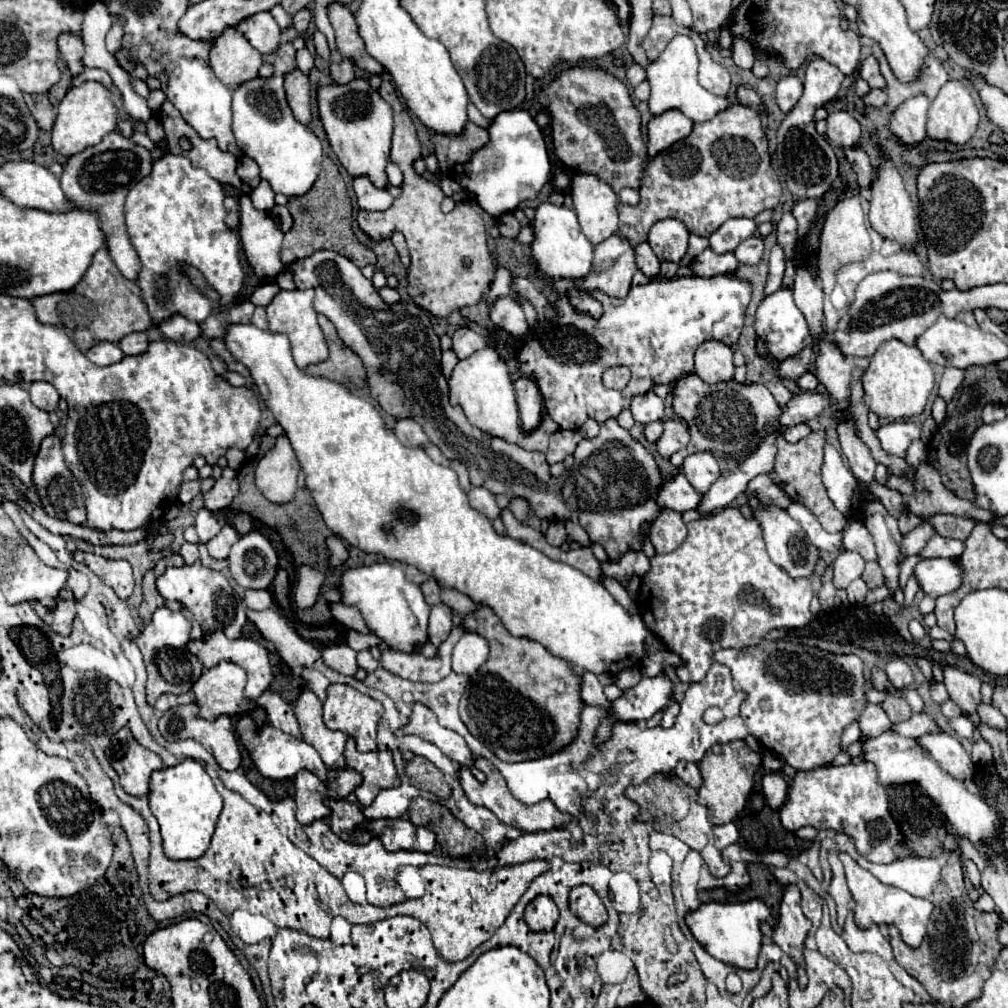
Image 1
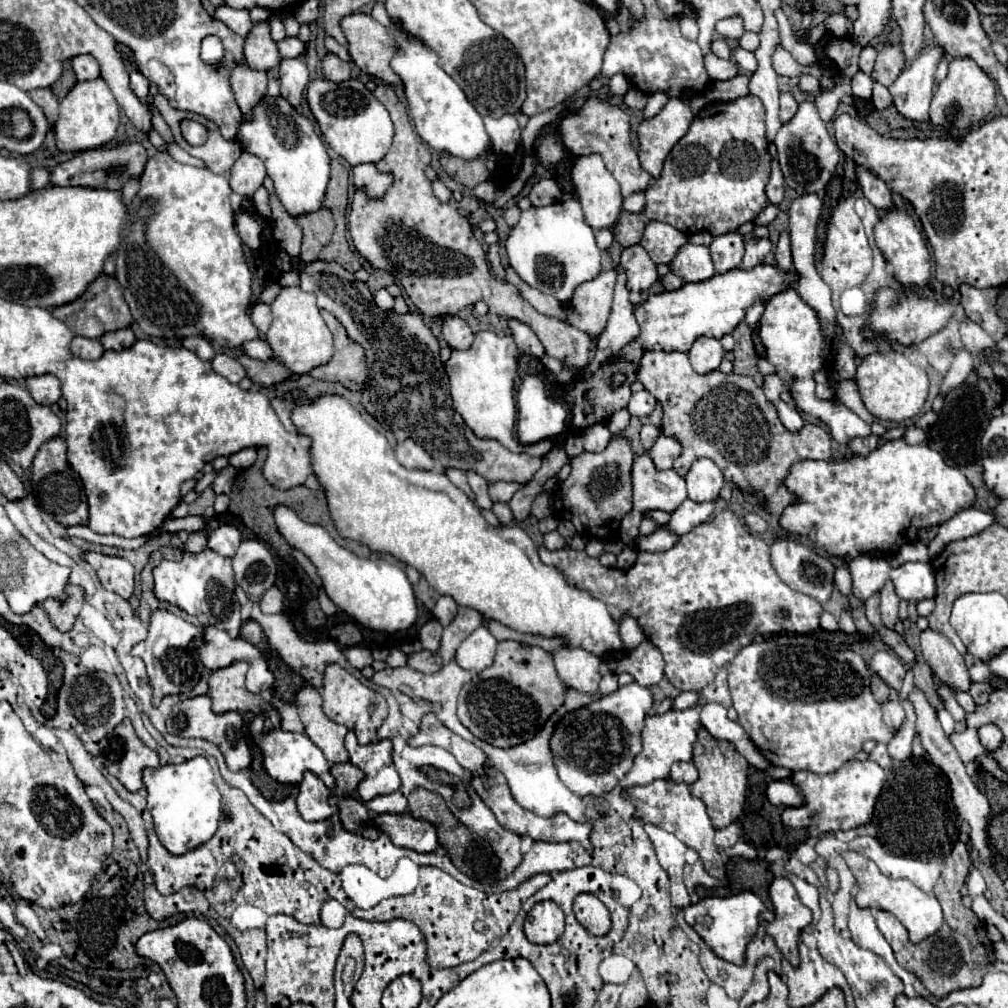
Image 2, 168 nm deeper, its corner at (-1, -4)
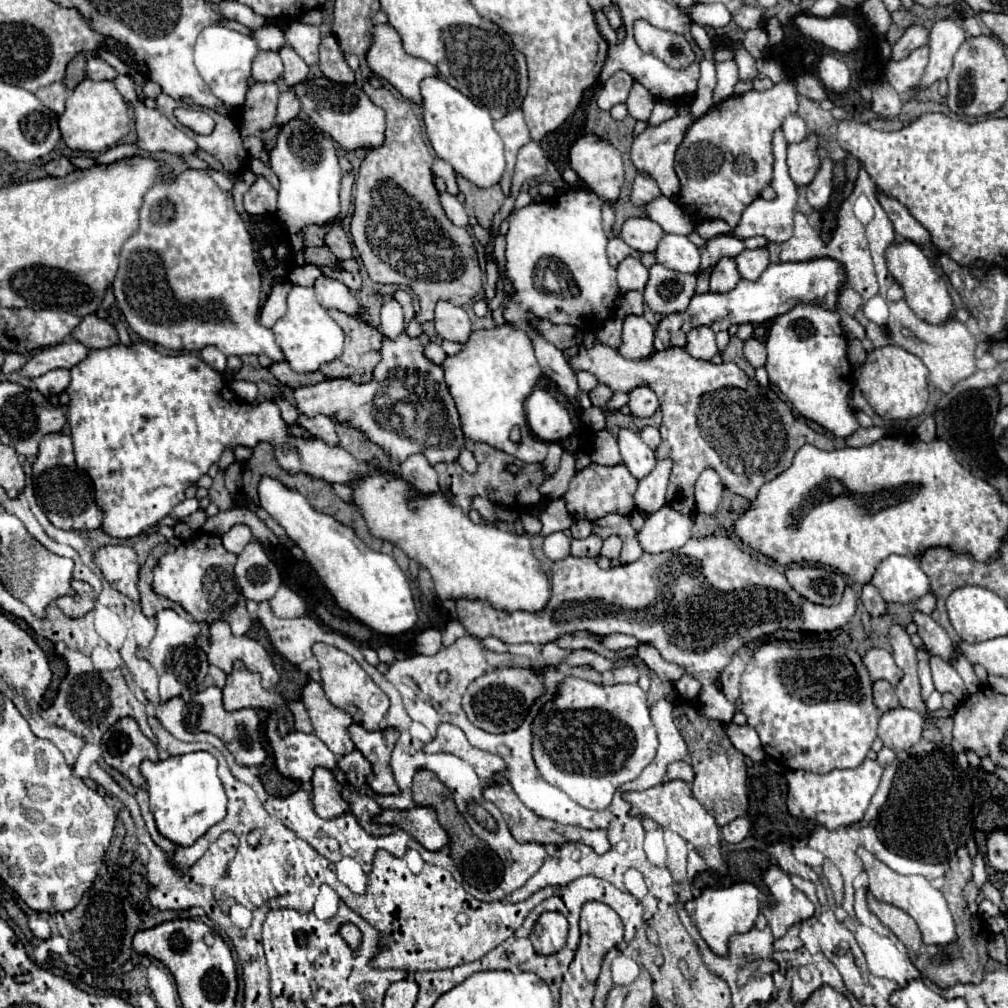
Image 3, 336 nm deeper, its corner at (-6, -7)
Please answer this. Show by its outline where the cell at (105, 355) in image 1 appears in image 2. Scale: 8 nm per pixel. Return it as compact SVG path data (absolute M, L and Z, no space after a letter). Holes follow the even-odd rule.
M73 337L71 345L69 345L69 351L71 351L75 357L81 357L81 359L99 359L105 349L103 349L103 345L101 345L97 339Z

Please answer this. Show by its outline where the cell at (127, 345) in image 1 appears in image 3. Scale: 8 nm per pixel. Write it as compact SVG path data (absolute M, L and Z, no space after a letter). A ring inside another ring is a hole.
M94 314L82 318L82 322L74 330L72 338L86 344L88 348L110 348L110 346L120 344L116 328L108 320L102 320Z

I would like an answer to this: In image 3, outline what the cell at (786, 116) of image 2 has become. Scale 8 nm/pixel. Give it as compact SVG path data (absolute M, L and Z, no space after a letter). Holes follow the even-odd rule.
M790 114L784 124L782 124L782 130L784 130L784 136L786 136L786 142L794 142L794 140L802 140L802 136L806 136L808 128L806 128L806 122L798 116L798 114Z

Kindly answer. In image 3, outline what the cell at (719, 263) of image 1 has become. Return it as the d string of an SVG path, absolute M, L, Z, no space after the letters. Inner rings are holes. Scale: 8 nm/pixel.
M666 234L654 254L658 258L658 264L674 272L692 276L700 274L700 250L686 236Z

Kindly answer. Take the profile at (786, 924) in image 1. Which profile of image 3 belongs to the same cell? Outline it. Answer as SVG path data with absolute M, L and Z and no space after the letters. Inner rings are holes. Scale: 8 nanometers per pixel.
M770 866L768 872L764 872L764 882L776 900L768 920L774 938L782 938L790 926L814 916L814 904L806 900L806 896L790 882L788 874L780 872L778 866Z

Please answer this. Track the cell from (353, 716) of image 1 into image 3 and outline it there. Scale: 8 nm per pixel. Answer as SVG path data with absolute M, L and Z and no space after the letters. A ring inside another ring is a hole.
M314 644L314 656L320 662L320 674L322 674L322 688L326 692L326 698L346 714L354 718L356 724L360 724L366 730L380 730L384 716L390 708L388 696L372 682L372 678L362 672L362 668L356 664L352 656L346 652L328 646L328 644Z

